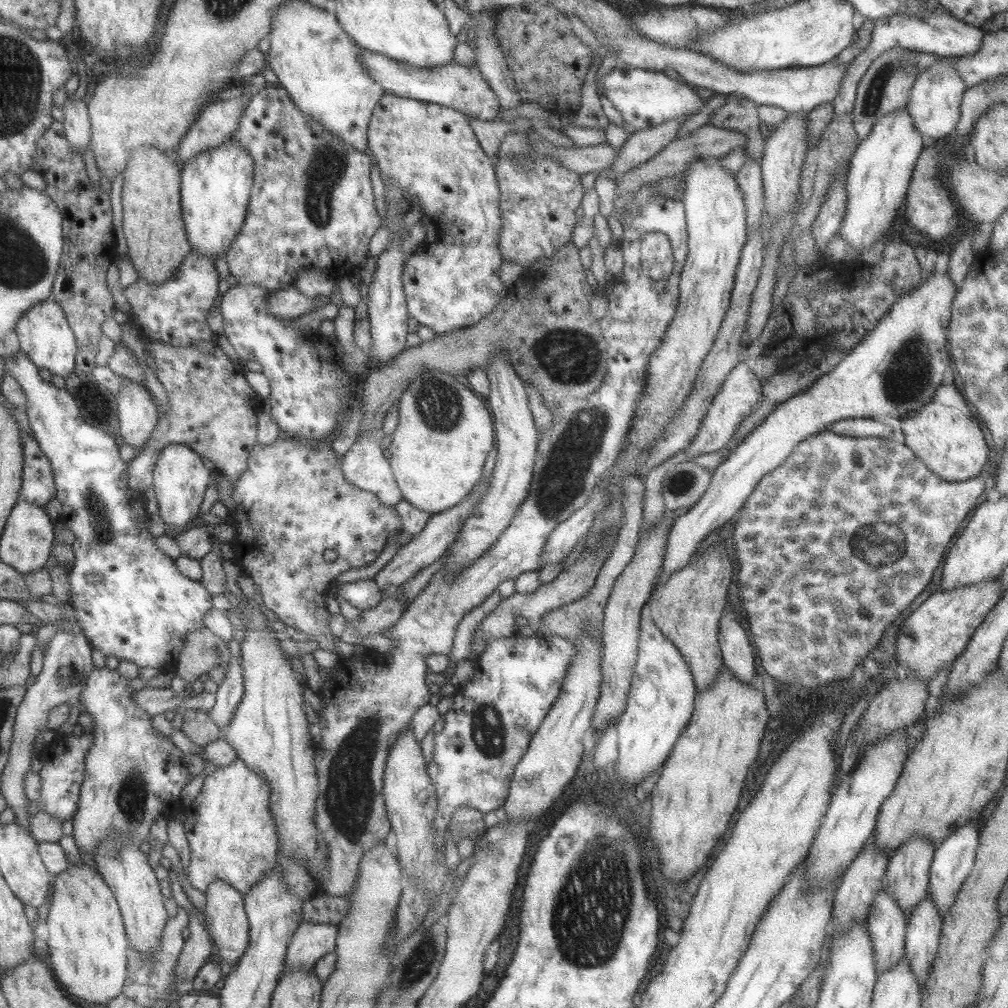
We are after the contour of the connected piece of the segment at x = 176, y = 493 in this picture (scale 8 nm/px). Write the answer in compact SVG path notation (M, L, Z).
M183 443L165 445L155 461L152 473L152 487L155 491L157 512L169 532L175 537L183 532L183 526L201 515L199 504L203 500L205 489L209 486L209 469L205 468L201 457Z

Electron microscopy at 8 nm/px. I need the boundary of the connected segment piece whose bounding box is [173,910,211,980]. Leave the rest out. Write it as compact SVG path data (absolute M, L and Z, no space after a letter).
M193 910L187 911L187 928L189 935L181 947L181 952L173 970L176 980L192 980L199 968L211 955L210 935Z

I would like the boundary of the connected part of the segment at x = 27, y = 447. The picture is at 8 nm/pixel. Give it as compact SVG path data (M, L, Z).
M31 433L22 440L22 453L22 488L18 498L44 507L55 495L55 483L48 458L41 452Z

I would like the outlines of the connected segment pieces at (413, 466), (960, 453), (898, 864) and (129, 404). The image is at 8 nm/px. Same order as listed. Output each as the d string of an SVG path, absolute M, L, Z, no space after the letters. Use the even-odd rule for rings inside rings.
M434 370L433 372L422 371L419 376L413 378L407 388L401 393L401 396L399 396L399 401L396 406L397 409L399 409L399 422L396 424L395 430L391 434L392 440L388 446L391 456L389 456L387 461L389 469L392 471L392 476L394 477L396 486L402 494L402 498L407 502L410 502L413 506L416 506L419 510L430 512L431 515L448 509L449 507L461 502L461 500L463 500L463 498L465 498L465 496L467 496L467 494L471 491L471 488L477 480L479 480L483 460L485 460L487 452L493 448L494 444L493 420L490 410L487 408L485 399L473 392L470 388L467 388L467 386L459 384L455 376L447 375L443 372L437 372Z
M940 384L927 404L899 421L903 442L937 479L962 482L978 476L989 462L989 448L979 424L971 414L968 402L953 386Z
M923 837L909 839L903 843L897 851L887 860L884 876L884 890L895 904L899 907L900 912L911 913L919 904L919 901L925 898L929 884L928 868L933 860L933 850L936 844L929 843L929 840Z
M125 378L116 402L119 436L123 443L134 448L136 454L144 448L147 439L150 438L159 411L143 384L133 383Z

